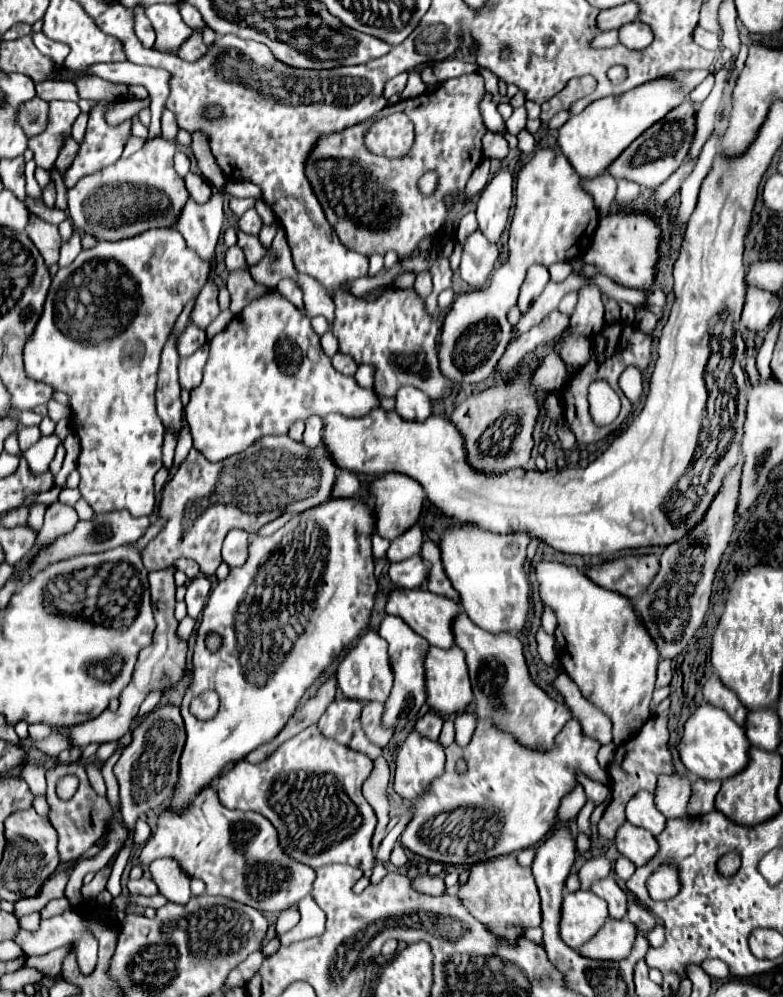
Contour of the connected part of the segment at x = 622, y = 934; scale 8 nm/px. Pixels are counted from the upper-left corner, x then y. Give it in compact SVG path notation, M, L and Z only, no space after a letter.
M608 919L606 925L578 951L590 959L622 959L630 955L638 927L628 919Z

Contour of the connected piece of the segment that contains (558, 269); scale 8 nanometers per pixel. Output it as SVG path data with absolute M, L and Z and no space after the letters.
M554 263L554 265L550 267L552 281L556 281L556 283L562 283L570 273L572 273L572 267L570 267L568 263Z

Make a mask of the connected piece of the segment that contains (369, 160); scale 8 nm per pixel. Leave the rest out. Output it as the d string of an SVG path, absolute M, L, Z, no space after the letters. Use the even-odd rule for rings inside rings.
M474 71L448 79L434 91L386 107L406 113L414 123L416 139L412 153L406 153L406 157L388 159L366 149L364 133L372 119L340 133L324 135L318 141L306 163L306 177L342 245L366 257L372 253L386 255L388 251L396 251L402 259L412 255L424 239L440 241L440 231L446 221L444 195L454 189L464 189L472 171L482 161L480 139L488 131L480 113L484 95L484 79ZM428 171L436 171L438 185L432 195L422 197L418 181L422 173Z

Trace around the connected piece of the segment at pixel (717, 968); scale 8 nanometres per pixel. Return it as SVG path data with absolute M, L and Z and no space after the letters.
M718 959L705 960L702 969L706 973L714 973L714 979L728 979L730 977L730 975L726 975L726 973L730 973L728 971L728 965Z

